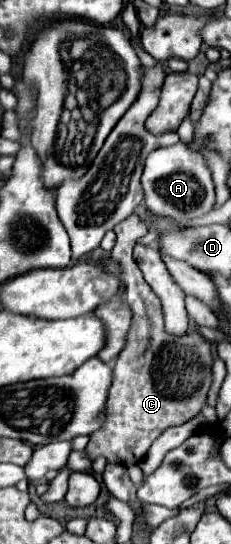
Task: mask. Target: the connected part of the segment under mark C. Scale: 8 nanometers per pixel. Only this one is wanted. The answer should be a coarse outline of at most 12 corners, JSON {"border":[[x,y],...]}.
{"border":[[139,214],[115,228],[133,320],[87,452],[137,464],[197,416],[211,344],[163,328],[133,260]]}

